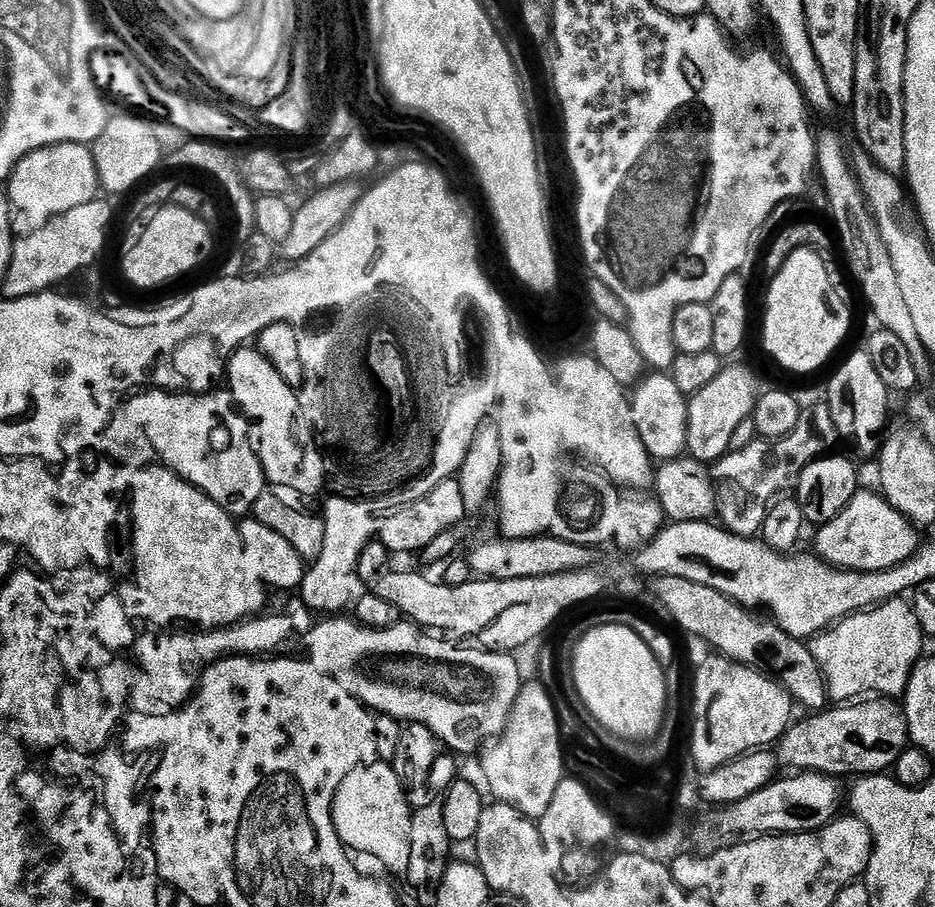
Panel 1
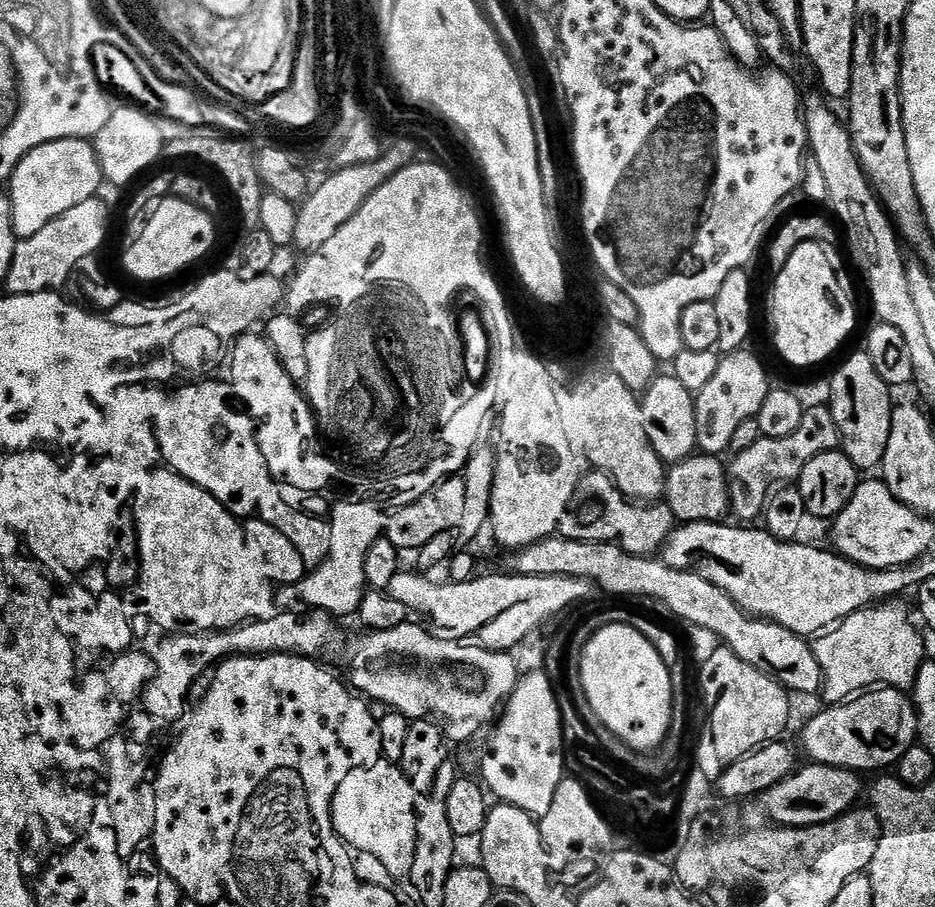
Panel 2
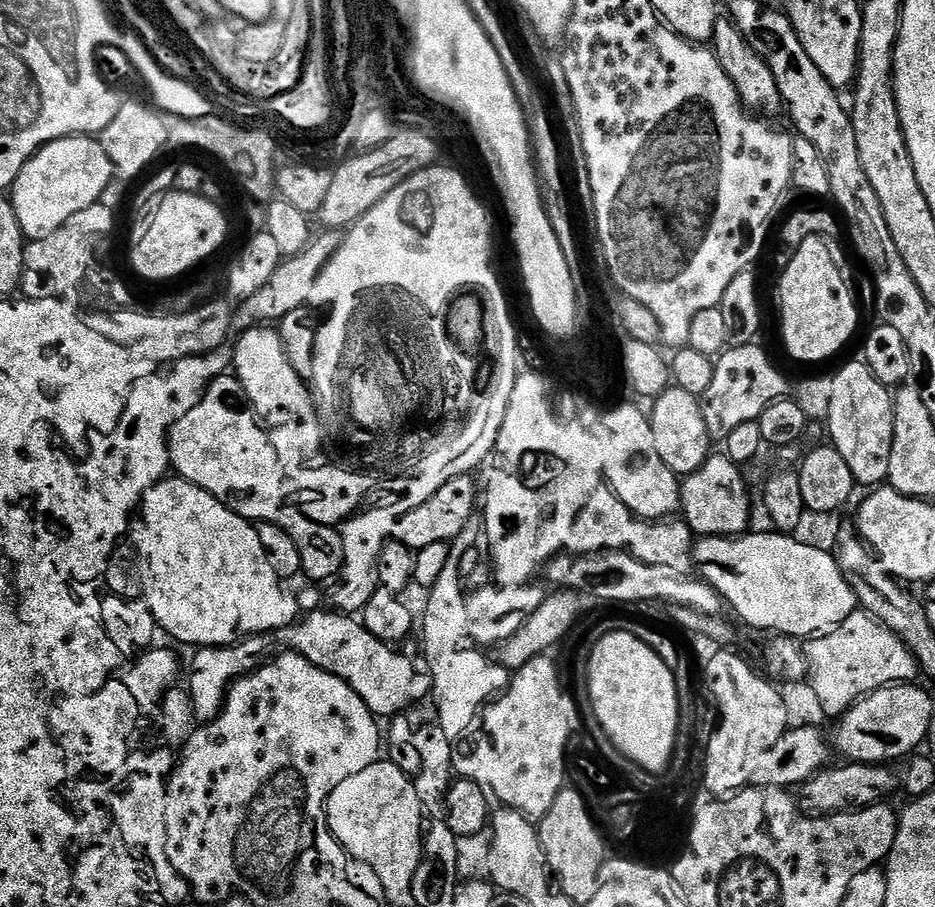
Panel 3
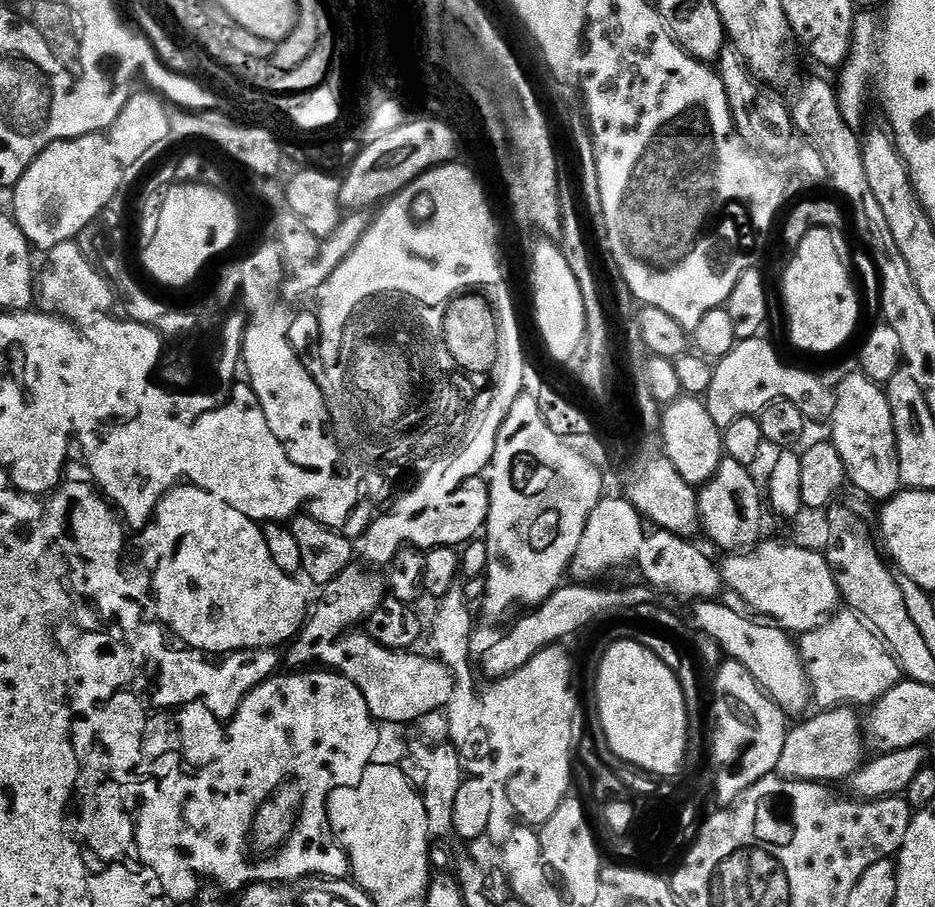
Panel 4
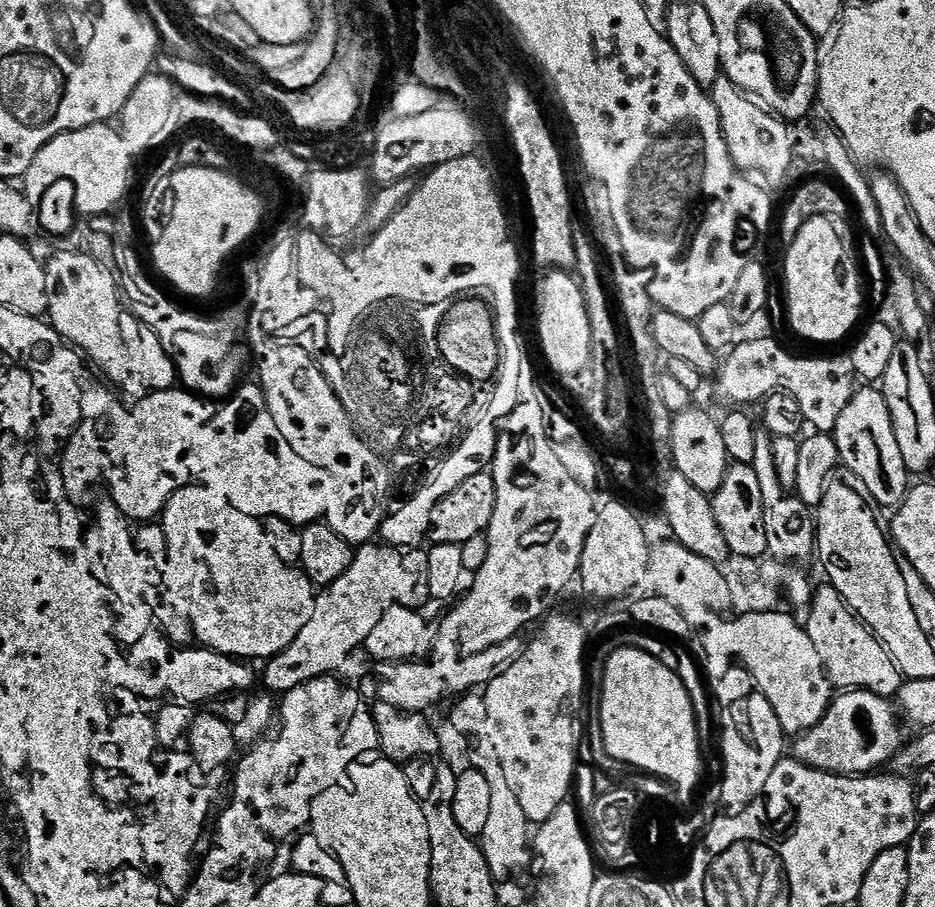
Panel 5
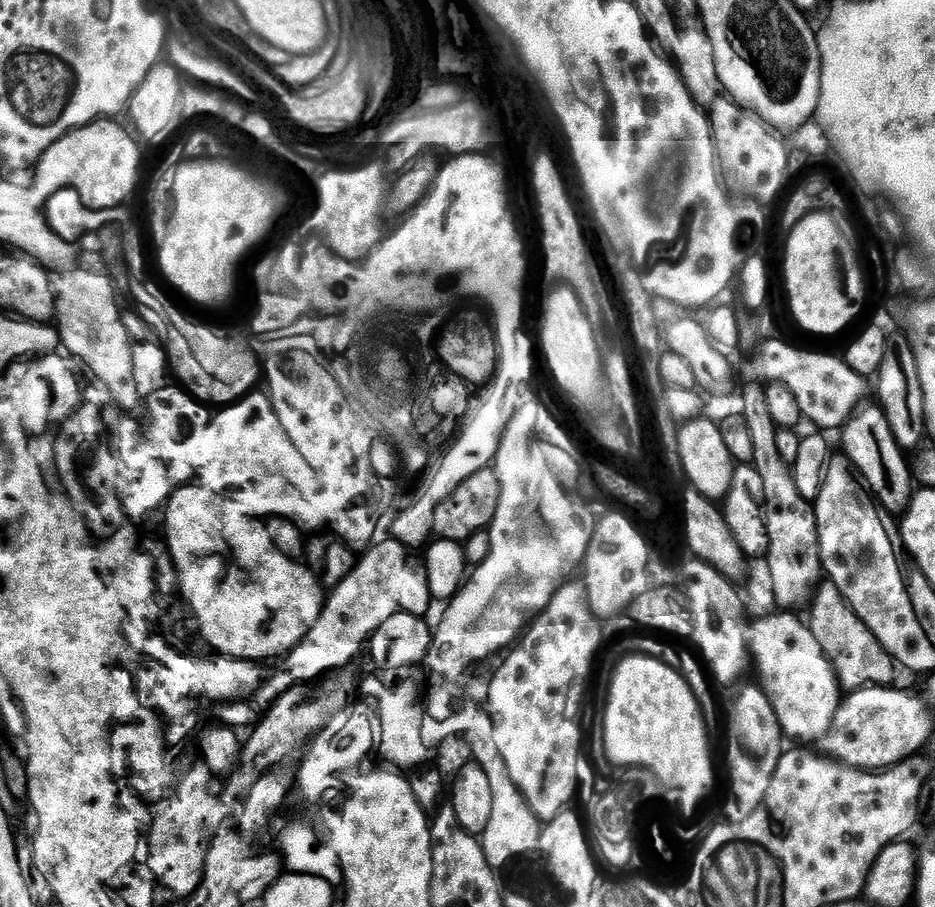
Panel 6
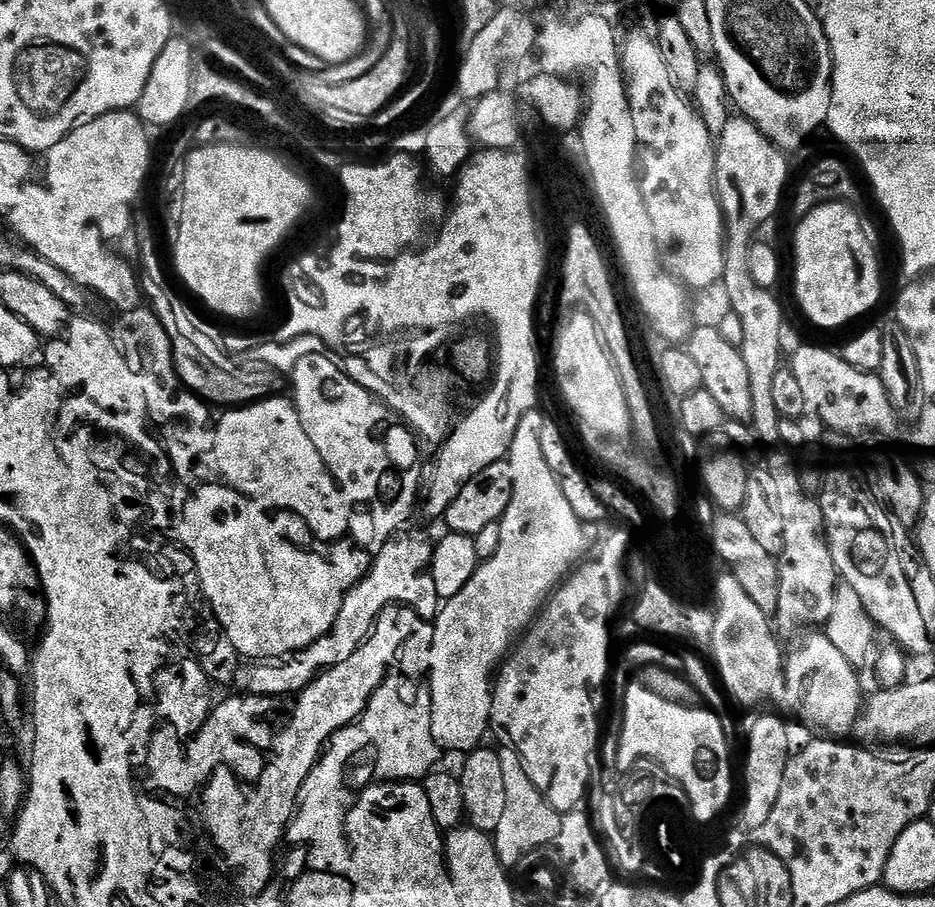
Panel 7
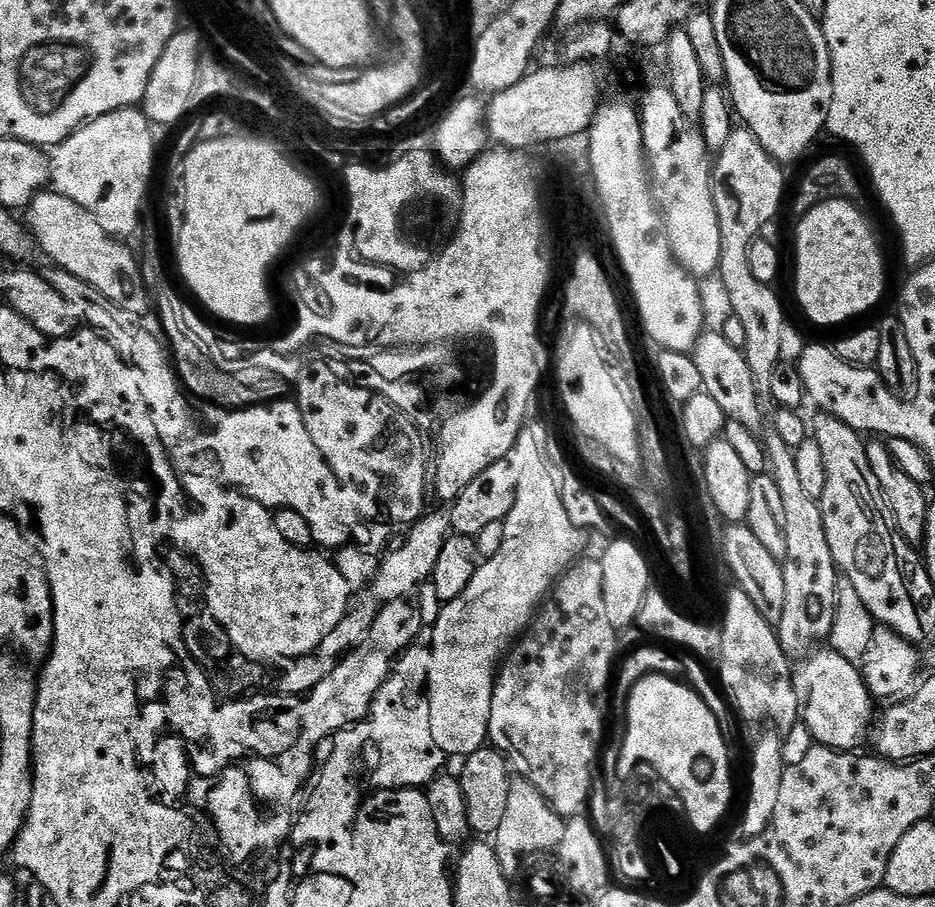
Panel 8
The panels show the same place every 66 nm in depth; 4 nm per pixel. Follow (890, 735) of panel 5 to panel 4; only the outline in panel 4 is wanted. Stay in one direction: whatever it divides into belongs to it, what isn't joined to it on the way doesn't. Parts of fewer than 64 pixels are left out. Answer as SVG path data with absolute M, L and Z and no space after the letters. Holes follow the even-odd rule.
M840 705L838 708L823 709L802 724L795 723L788 731L775 773L788 780L814 781L823 784L831 784L830 782L836 782L842 778L849 779L864 762L862 720L855 712L857 711L853 707Z

